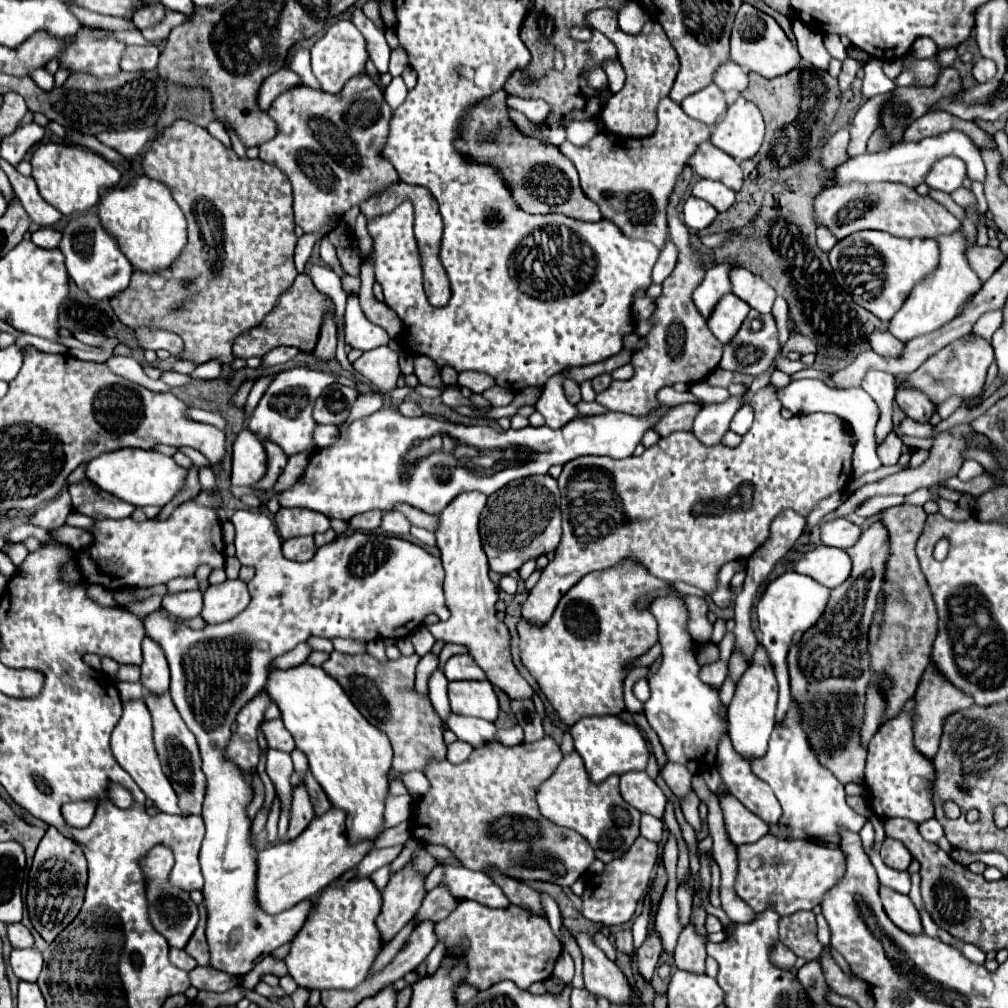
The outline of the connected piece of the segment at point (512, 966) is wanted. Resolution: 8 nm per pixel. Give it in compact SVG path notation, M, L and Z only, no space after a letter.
M461 901L447 919L435 925L435 935L437 941L445 945L445 957L453 955L453 951L467 941L465 951L459 955L469 969L463 983L477 991L485 991L505 979L513 981L519 989L527 989L535 981L549 979L553 965L561 955L561 945L551 931L549 921L545 917L535 917L517 905L511 905L509 909L489 909L481 903Z

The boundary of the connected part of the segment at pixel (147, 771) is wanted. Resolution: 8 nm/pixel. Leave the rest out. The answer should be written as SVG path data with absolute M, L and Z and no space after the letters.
M143 699L123 703L123 717L121 717L119 725L115 727L115 731L111 735L111 749L113 749L117 763L133 777L133 781L139 785L139 789L147 795L147 799L153 801L153 805L161 813L187 817L187 813L179 809L177 795L175 795L171 783L169 783L169 779L161 771L161 763L159 763L159 757L157 757L157 751L155 751L155 745L153 745L151 713L147 711L147 705L143 703Z

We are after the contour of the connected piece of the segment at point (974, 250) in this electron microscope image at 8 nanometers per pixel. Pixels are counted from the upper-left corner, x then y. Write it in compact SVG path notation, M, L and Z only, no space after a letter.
M973 245L967 251L967 259L969 259L971 269L979 275L979 279L987 281L997 271L997 267L1001 267L1001 263L1007 259L1007 255L1001 253L1001 249Z

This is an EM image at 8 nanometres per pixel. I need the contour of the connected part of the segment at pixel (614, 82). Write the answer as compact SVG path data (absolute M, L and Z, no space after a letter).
M609 59L607 63L603 63L601 67L607 77L609 77L609 91L611 93L617 93L621 87L623 87L623 81L625 81L625 73L623 73L623 67L617 59Z

